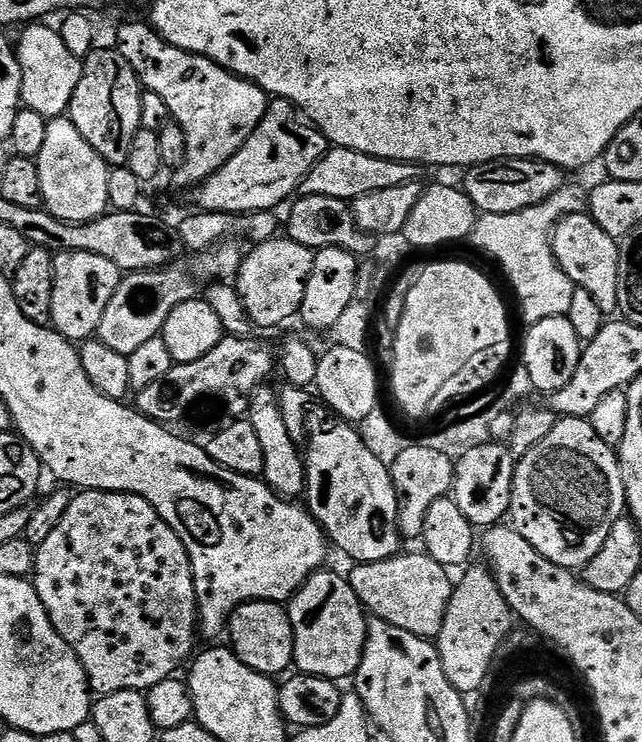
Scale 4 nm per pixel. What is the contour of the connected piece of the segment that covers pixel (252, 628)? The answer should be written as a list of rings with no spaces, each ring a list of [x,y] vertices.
[[[251,600],[239,604],[226,621],[226,640],[238,659],[250,666],[250,670],[258,670],[258,674],[280,678],[289,671],[288,667],[293,667],[294,630],[288,617],[288,609],[283,603]]]

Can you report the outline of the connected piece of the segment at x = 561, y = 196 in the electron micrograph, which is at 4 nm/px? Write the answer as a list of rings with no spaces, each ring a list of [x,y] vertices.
[[[568,182],[550,194],[546,202],[538,202],[538,206],[530,206],[514,214],[483,214],[476,221],[470,244],[500,263],[501,270],[508,275],[508,280],[520,299],[520,312],[524,315],[525,325],[542,322],[542,318],[568,315],[576,285],[560,269],[556,255],[552,253],[552,231],[563,216],[585,211],[588,198],[587,191],[583,192],[578,185]]]

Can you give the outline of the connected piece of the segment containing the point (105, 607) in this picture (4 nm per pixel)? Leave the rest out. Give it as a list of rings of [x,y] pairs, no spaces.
[[[84,490],[73,495],[70,510],[62,514],[62,522],[58,522],[58,526],[54,526],[54,531],[47,536],[46,542],[42,542],[36,548],[34,583],[38,598],[42,598],[42,606],[46,606],[46,614],[54,630],[58,630],[58,634],[62,634],[70,650],[78,654],[88,675],[88,686],[97,697],[114,694],[118,690],[144,692],[153,688],[158,682],[175,677],[179,673],[176,671],[183,666],[184,659],[186,659],[186,664],[189,657],[193,655],[192,643],[198,640],[198,617],[196,591],[188,551],[186,546],[182,546],[182,538],[178,538],[178,534],[170,530],[170,526],[160,517],[158,510],[154,510],[154,506],[146,502],[146,498],[134,496],[131,492],[97,492],[95,490]]]

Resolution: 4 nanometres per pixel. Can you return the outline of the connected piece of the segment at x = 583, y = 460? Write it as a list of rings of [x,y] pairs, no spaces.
[[[566,416],[557,419],[555,426],[550,430],[550,434],[546,434],[546,438],[542,438],[542,442],[538,442],[538,446],[534,446],[527,454],[519,457],[514,474],[514,486],[512,487],[510,524],[511,527],[518,530],[518,534],[522,534],[522,538],[526,538],[526,542],[530,542],[530,546],[534,546],[534,550],[538,550],[538,554],[542,554],[542,558],[550,558],[550,562],[554,562],[563,568],[582,570],[590,562],[590,558],[594,558],[594,554],[598,554],[598,550],[602,550],[602,542],[606,542],[606,538],[610,538],[610,530],[614,530],[614,522],[621,520],[625,512],[624,479],[622,478],[617,449],[610,447],[606,442],[602,442],[602,438],[598,438],[598,434],[594,434],[591,419],[579,416]]]

